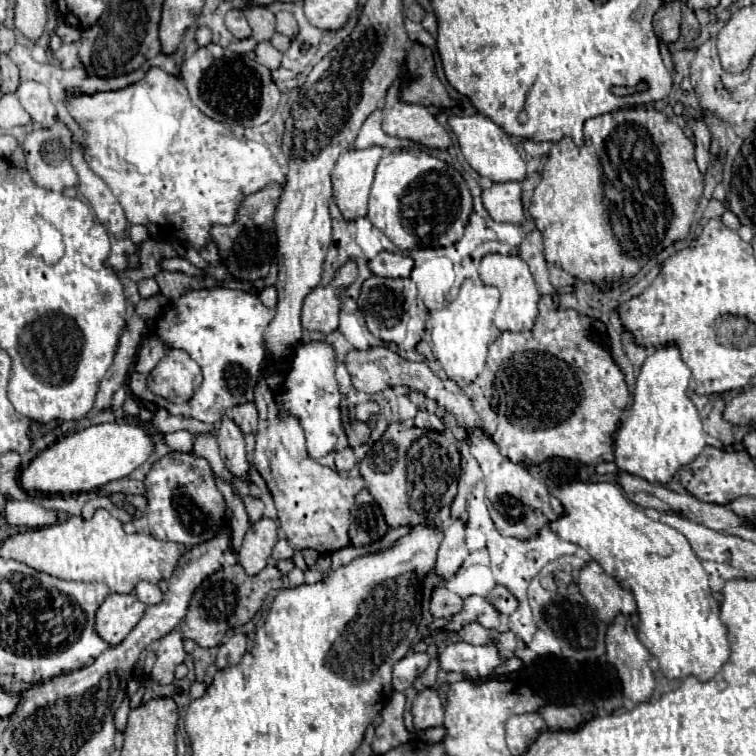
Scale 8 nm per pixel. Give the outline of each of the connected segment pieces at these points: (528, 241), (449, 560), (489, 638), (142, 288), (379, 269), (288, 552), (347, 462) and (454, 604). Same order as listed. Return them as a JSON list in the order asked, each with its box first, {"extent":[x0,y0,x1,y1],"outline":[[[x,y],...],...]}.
[{"extent":[511,230,553,294],"outline":[[[533,230],[531,234],[525,236],[525,240],[521,242],[521,246],[513,248],[511,250],[513,254],[521,256],[531,274],[535,276],[535,282],[539,284],[539,292],[541,294],[551,294],[553,292],[553,286],[549,282],[549,274],[547,274],[547,264],[545,264],[545,256],[543,256],[543,238],[541,238],[541,232],[539,230]]]},{"extent":[435,520,469,580],"outline":[[[455,520],[453,526],[445,532],[445,538],[439,546],[435,574],[443,580],[453,578],[467,556],[469,552],[465,548],[465,524],[461,520]]]},{"extent":[459,622,499,644],"outline":[[[477,622],[463,626],[463,630],[459,632],[459,636],[461,636],[461,640],[465,640],[465,642],[469,642],[469,644],[485,644],[485,642],[497,644],[497,642],[499,642],[499,640],[497,640],[497,634],[495,634],[493,630],[485,630],[485,628],[483,628],[481,624],[477,624]]]},{"extent":[139,278,159,298],"outline":[[[145,278],[139,282],[139,294],[141,298],[153,298],[159,294],[159,286],[155,282],[155,278]]]},{"extent":[369,250,413,278],"outline":[[[381,250],[373,260],[369,260],[369,270],[375,276],[389,276],[389,278],[407,278],[413,270],[413,260],[401,254]]]},{"extent":[271,540,293,562],"outline":[[[279,540],[277,544],[275,544],[275,548],[273,548],[273,554],[271,554],[271,558],[277,562],[277,560],[285,560],[285,558],[291,558],[293,556],[293,548],[291,548],[291,544],[287,542],[287,540]]]},{"extent":[335,448,357,472],"outline":[[[345,448],[345,450],[341,450],[341,452],[335,454],[335,466],[337,466],[339,472],[351,470],[355,464],[357,464],[357,460],[355,460],[355,454],[353,454],[351,448]]]},{"extent":[431,586,463,618],"outline":[[[439,586],[435,592],[433,592],[433,598],[431,598],[431,614],[433,618],[451,618],[455,616],[457,612],[463,610],[463,600],[449,592],[445,586]]]}]

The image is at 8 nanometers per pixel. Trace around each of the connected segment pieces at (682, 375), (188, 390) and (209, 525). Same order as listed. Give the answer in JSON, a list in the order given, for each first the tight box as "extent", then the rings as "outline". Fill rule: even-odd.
[{"extent":[615,346,745,484],"outline":[[[677,346],[657,348],[643,364],[637,376],[633,406],[627,420],[615,434],[615,464],[619,470],[639,476],[647,482],[667,484],[681,466],[693,462],[706,445],[729,451],[745,451],[743,444],[723,444],[709,438],[701,428],[697,408],[687,393],[691,370],[683,364]]]},{"extent":[149,350,203,402],"outline":[[[169,350],[167,356],[153,368],[149,390],[171,402],[187,402],[203,380],[201,368],[183,350]]]},{"extent":[143,452,231,548],"outline":[[[169,452],[151,466],[143,482],[147,506],[163,506],[155,508],[155,514],[149,514],[151,528],[165,532],[167,540],[181,542],[191,548],[215,538],[227,528],[231,510],[227,508],[223,494],[217,490],[211,466],[205,458],[195,456],[193,452]]]}]

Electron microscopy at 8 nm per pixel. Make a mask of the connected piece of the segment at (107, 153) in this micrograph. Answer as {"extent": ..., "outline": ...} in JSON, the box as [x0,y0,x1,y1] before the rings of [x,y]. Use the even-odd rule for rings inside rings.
{"extent":[69,68,285,248],"outline":[[[149,68],[145,78],[129,88],[71,98],[69,112],[85,130],[85,160],[89,168],[117,196],[129,224],[143,224],[153,238],[165,242],[183,240],[201,248],[211,240],[209,230],[213,224],[235,222],[237,208],[247,194],[259,192],[271,182],[285,182],[281,166],[265,144],[237,138],[227,126],[201,114],[181,78],[169,76],[161,68]]]}

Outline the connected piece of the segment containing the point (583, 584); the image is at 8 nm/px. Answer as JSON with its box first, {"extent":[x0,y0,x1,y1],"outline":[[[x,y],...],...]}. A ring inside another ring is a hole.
{"extent":[579,560,637,624],"outline":[[[593,560],[579,574],[579,590],[605,624],[611,624],[617,614],[631,616],[637,612],[633,594],[623,590],[617,580],[607,576]]]}

